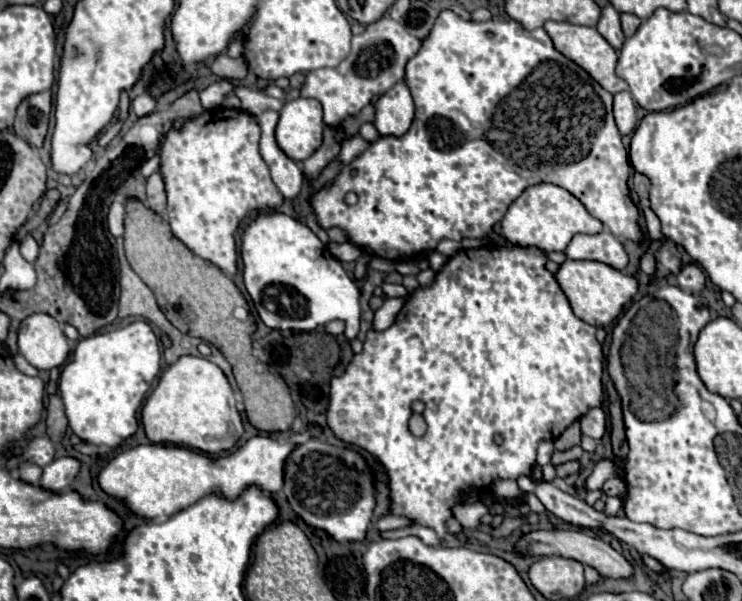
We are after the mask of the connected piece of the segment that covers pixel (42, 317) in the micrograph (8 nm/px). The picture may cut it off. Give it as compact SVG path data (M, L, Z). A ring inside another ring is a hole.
M32 314L20 324L18 346L22 356L38 370L64 366L72 350L62 324L48 314Z

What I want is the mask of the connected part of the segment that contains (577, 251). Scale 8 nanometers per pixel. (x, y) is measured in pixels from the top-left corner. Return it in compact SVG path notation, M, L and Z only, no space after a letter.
M610 232L574 236L566 248L566 256L570 260L598 260L620 272L626 270L626 250Z

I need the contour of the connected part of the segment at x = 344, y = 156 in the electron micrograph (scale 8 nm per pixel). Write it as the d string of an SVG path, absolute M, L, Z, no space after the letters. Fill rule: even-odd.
M344 138L340 144L340 154L336 156L338 162L342 162L344 166L348 166L354 158L358 158L366 148L370 146L370 142L366 142L364 138Z

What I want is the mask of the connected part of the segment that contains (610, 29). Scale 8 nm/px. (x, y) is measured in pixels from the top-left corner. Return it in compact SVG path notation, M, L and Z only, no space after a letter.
M612 6L602 8L602 18L600 18L596 30L606 38L606 42L608 42L616 52L620 52L626 36L624 36L622 26L620 26L620 14L618 14Z

